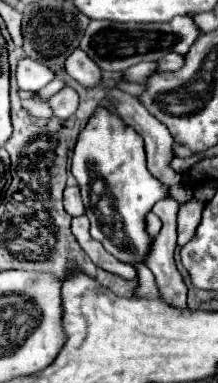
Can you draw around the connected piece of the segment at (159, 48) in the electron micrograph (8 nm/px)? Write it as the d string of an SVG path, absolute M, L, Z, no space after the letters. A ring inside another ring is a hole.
M176 16L164 24L120 24L120 22L106 22L106 20L92 20L80 40L80 48L102 68L102 70L118 70L124 72L126 68L138 62L156 62L162 58L164 52L186 54L194 40L198 40L200 32L190 16Z

